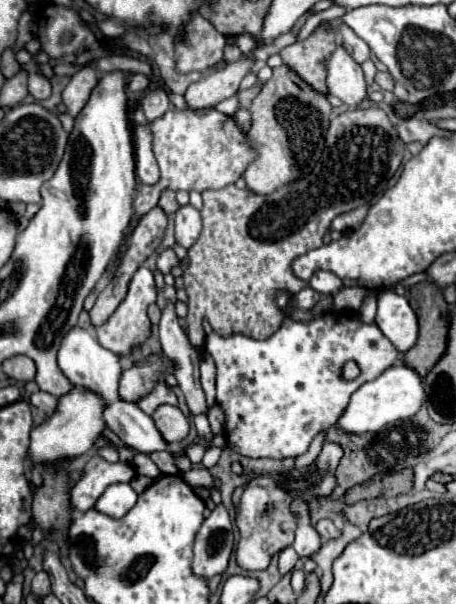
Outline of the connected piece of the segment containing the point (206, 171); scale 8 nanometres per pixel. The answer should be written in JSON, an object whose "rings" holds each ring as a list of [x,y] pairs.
{"rings":[[[167,111],[163,117],[151,121],[153,133],[153,153],[161,169],[161,179],[155,185],[137,183],[133,211],[137,217],[149,213],[161,197],[163,189],[185,189],[185,191],[207,191],[223,189],[235,183],[249,163],[257,159],[257,149],[253,147],[249,133],[237,123],[235,115],[225,115],[219,111],[193,113],[193,111]]]}

